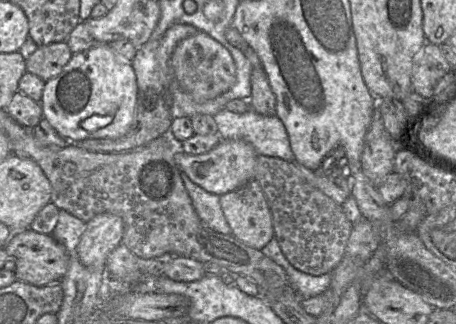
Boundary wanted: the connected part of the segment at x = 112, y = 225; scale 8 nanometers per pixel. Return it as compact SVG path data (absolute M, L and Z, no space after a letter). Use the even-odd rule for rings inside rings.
M102 213L87 222L77 246L80 262L88 268L106 270L109 254L122 243L124 223L121 217Z

